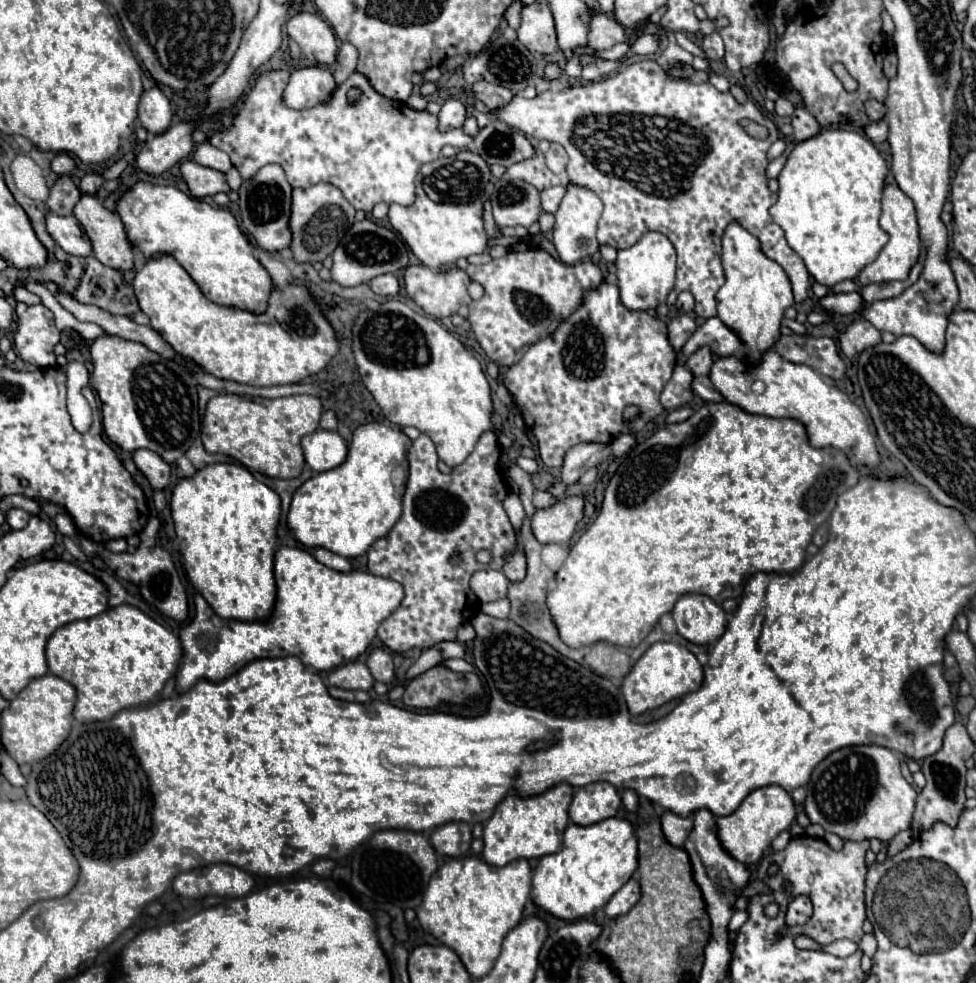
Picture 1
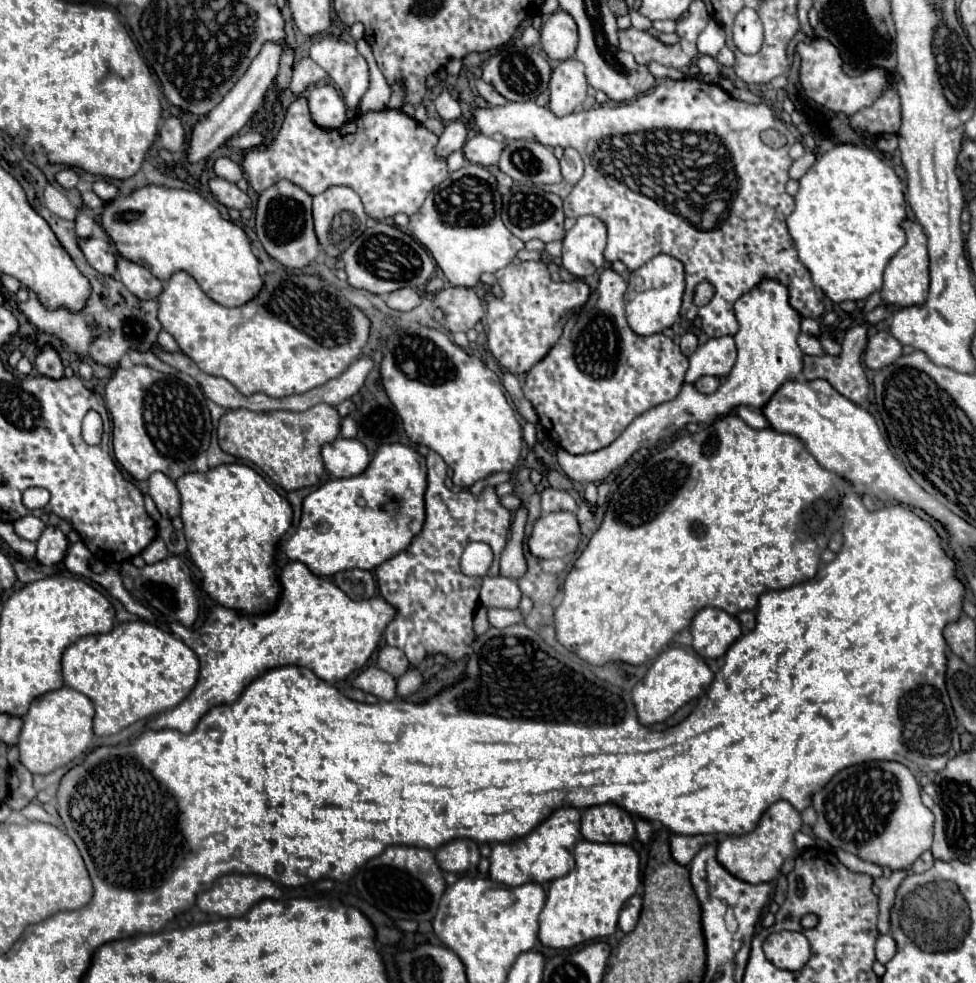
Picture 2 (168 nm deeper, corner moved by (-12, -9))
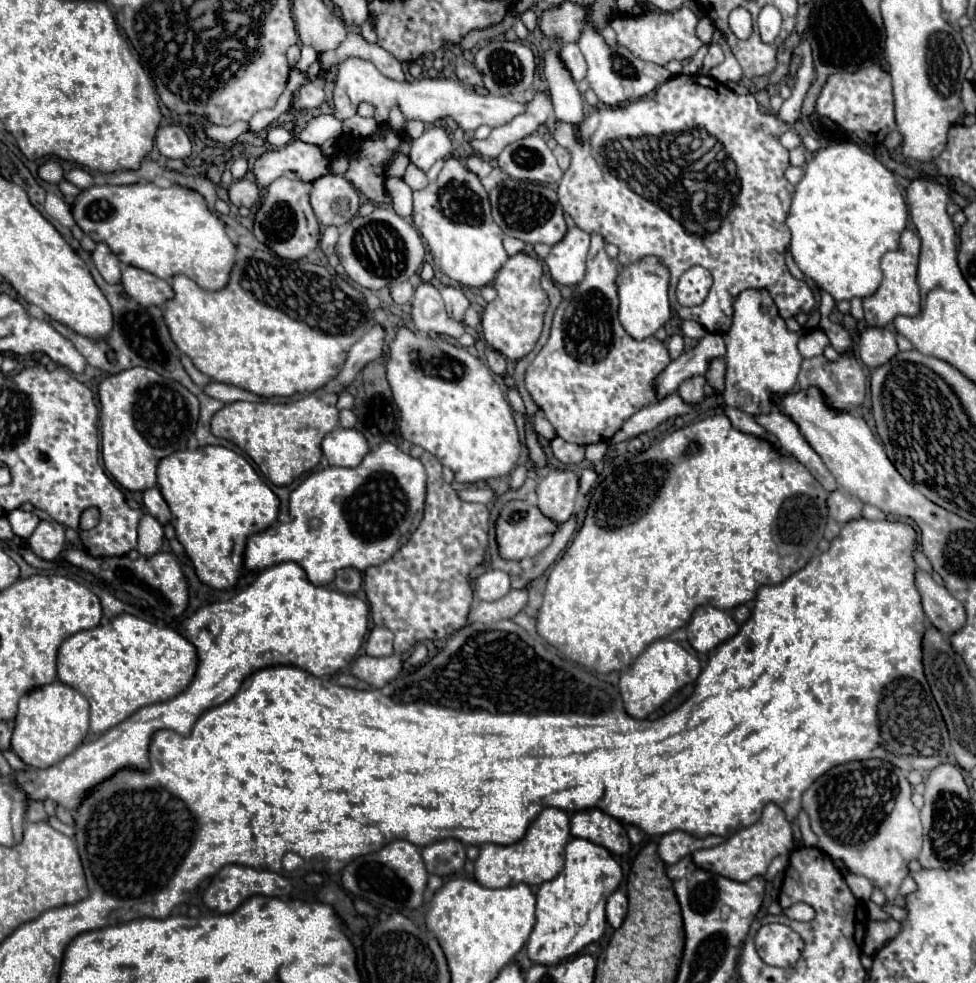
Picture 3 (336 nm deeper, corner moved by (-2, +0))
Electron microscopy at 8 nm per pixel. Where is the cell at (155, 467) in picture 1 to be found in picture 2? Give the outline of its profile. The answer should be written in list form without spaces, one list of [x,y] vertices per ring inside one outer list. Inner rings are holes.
[[[160,471],[148,477],[148,493],[164,517],[174,517],[180,513],[180,493],[176,483]]]

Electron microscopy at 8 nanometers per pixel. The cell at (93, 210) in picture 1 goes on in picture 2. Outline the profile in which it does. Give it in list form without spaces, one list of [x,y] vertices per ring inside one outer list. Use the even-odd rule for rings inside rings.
[[[124,257],[116,261],[116,277],[126,285],[126,289],[140,299],[156,299],[164,283],[150,273],[150,269],[126,261]]]

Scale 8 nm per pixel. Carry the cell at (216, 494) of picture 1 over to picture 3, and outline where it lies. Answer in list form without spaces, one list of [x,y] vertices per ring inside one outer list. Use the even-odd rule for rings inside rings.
[[[224,446],[178,450],[158,462],[156,478],[158,488],[172,510],[172,526],[176,530],[176,538],[180,544],[184,544],[186,554],[194,562],[198,578],[218,590],[234,586],[242,572],[242,558],[248,536],[270,528],[278,518],[280,500],[276,498],[276,494],[262,482],[262,478],[254,472],[254,468],[244,456]]]

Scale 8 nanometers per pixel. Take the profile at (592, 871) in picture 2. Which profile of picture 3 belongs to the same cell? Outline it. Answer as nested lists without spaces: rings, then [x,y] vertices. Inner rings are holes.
[[[582,838],[568,842],[562,874],[564,876],[544,882],[536,894],[536,926],[528,938],[526,952],[532,962],[542,966],[556,966],[556,962],[572,958],[604,934],[606,898],[622,880],[616,858],[606,848]]]

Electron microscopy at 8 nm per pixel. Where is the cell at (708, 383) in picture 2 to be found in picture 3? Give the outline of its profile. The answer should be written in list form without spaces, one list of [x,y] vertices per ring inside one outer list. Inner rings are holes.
[[[702,376],[688,378],[686,382],[680,384],[678,396],[688,404],[700,404],[704,400],[704,386],[706,386],[706,380]]]

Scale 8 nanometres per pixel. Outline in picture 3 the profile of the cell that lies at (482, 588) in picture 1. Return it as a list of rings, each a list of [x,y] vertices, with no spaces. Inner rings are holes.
[[[486,570],[474,580],[474,592],[480,600],[498,600],[510,590],[510,576],[502,570]]]

